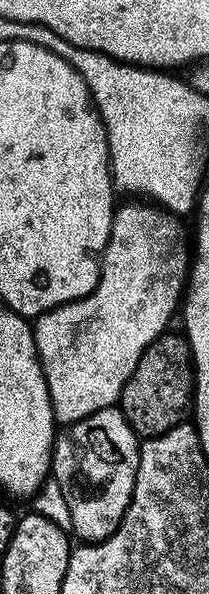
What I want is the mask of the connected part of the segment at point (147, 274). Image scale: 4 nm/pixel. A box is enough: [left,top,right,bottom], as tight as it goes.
[33,203,193,427]

